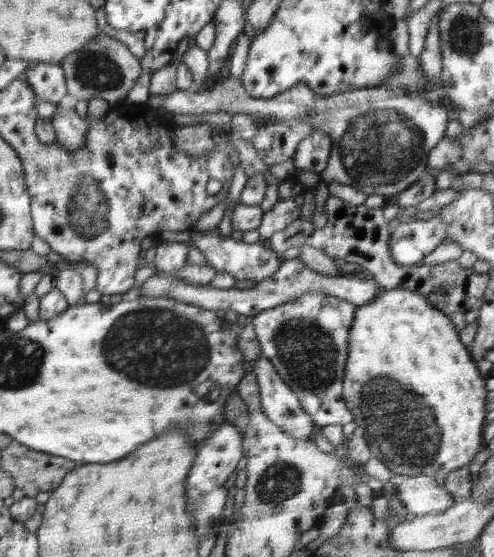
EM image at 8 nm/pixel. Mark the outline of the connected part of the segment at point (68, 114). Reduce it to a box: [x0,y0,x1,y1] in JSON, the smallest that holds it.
[52,104,89,151]

